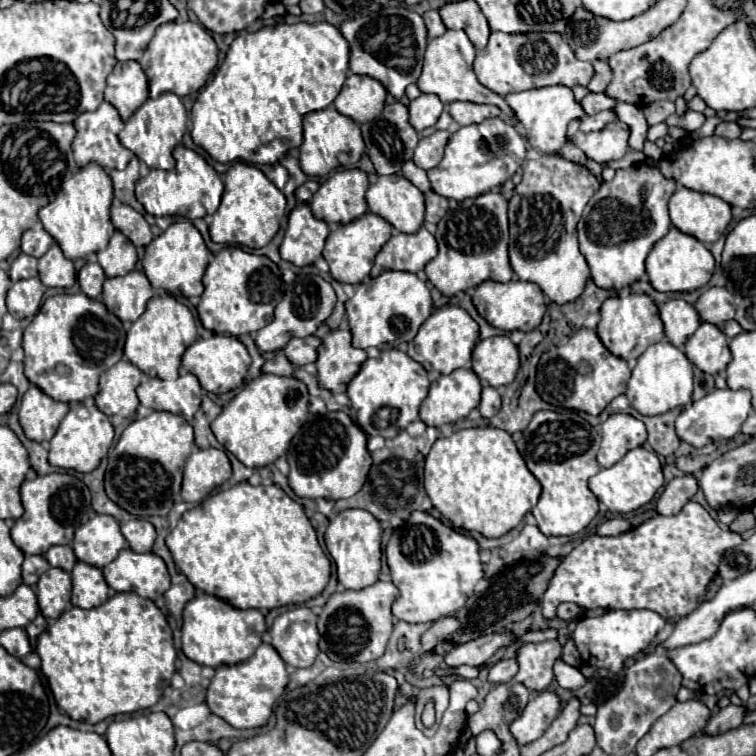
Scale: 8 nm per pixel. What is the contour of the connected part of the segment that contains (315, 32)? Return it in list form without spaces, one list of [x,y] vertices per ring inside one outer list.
[[[280,23],[258,31],[242,31],[228,47],[224,63],[212,81],[200,91],[192,111],[192,139],[212,159],[232,163],[236,159],[248,163],[278,163],[288,149],[302,143],[302,117],[310,111],[326,109],[340,93],[348,77],[350,47],[340,29],[322,23]]]

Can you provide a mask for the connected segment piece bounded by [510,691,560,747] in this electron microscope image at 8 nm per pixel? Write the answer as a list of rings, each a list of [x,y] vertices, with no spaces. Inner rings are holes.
[[[540,691],[532,695],[522,715],[510,723],[510,733],[516,739],[518,747],[528,745],[544,735],[550,723],[560,711],[560,699],[552,691]]]

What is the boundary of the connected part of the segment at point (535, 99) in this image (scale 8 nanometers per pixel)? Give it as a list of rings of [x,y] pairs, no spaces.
[[[552,85],[552,87],[522,91],[522,93],[510,93],[504,99],[510,105],[512,113],[516,115],[518,123],[524,127],[528,147],[538,149],[544,155],[558,155],[558,157],[574,161],[578,165],[586,163],[588,157],[576,147],[576,143],[572,143],[568,139],[568,125],[570,125],[570,121],[584,117],[584,109],[574,99],[572,89],[566,89],[564,85]]]

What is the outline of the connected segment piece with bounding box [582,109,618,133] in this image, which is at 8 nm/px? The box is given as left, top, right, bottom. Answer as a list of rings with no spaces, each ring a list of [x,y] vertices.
[[[614,109],[602,111],[602,113],[594,115],[594,117],[584,117],[584,119],[582,119],[582,131],[584,131],[584,133],[588,133],[588,131],[598,131],[598,129],[606,127],[608,123],[612,123],[612,121],[616,121],[616,119],[618,119],[618,117],[616,117]]]

